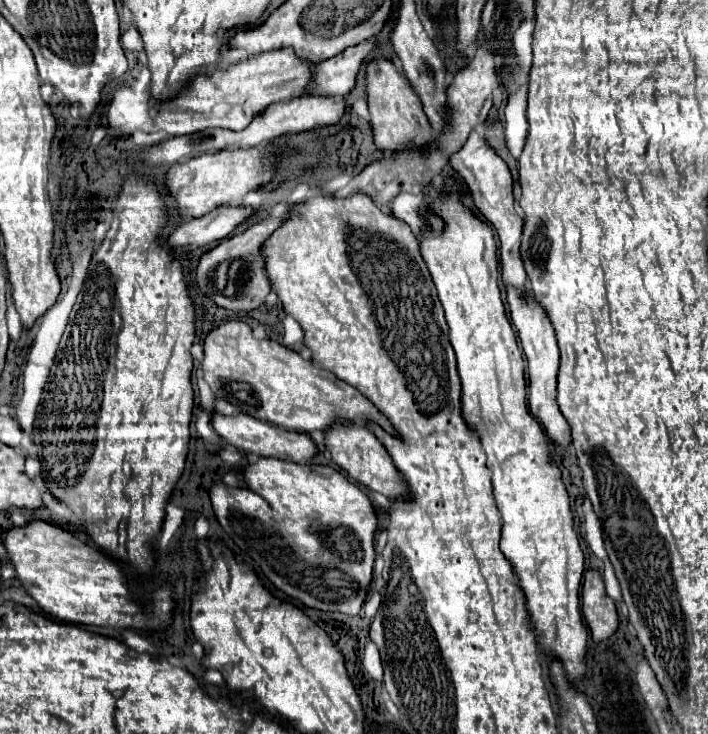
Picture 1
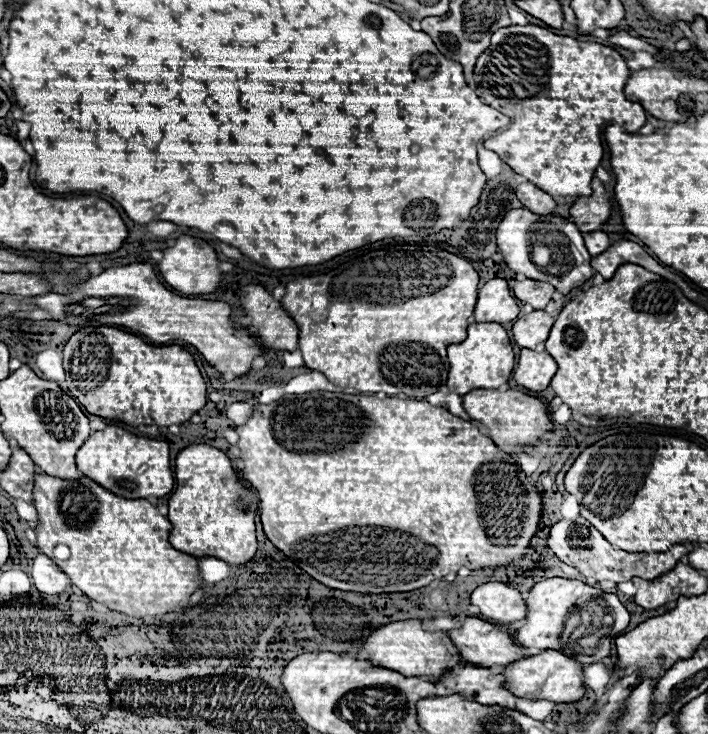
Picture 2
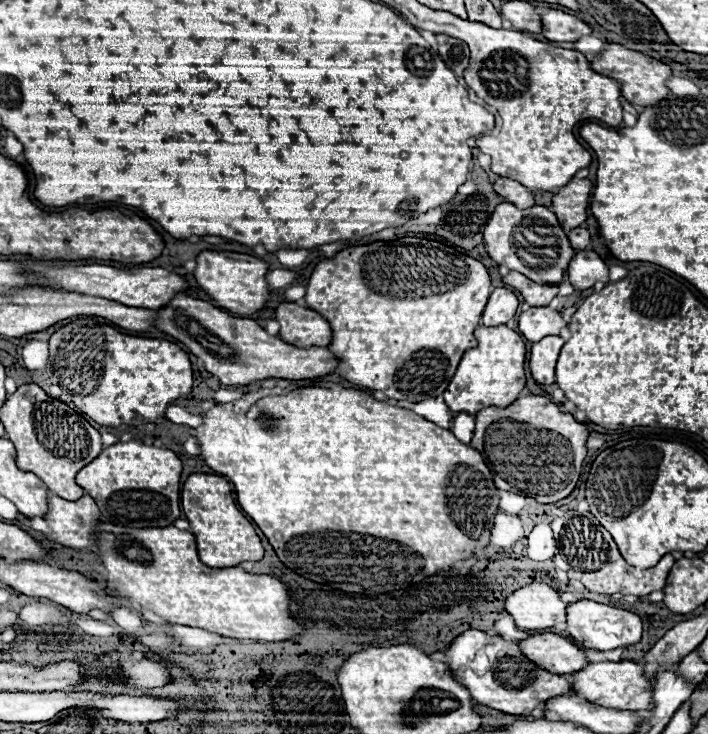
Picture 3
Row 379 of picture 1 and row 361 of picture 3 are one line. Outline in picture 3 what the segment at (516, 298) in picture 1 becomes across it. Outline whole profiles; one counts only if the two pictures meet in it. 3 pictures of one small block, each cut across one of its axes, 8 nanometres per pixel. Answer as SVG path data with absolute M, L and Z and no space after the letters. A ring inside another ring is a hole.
M546 336L540 342L532 344L528 366L530 366L532 378L538 384L548 386L548 384L556 382L554 366L556 366L556 360L558 360L558 354L560 354L562 346L564 346L564 340L560 336Z

